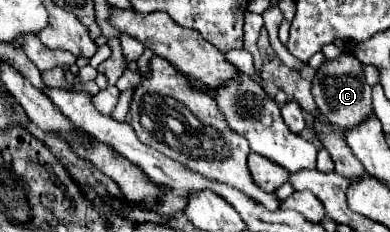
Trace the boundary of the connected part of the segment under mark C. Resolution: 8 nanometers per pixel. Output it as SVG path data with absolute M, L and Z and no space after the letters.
M343 53L339 59L327 61L327 65L321 67L315 73L315 77L313 77L313 97L315 97L319 113L325 111L325 119L341 131L353 129L361 121L365 121L365 117L373 115L371 87L365 83L361 63L353 55L347 55L347 53Z

